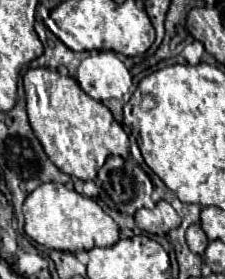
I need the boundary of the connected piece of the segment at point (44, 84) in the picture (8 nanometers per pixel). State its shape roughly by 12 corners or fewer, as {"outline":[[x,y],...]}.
{"outline":[[24,76],[30,126],[46,156],[94,180],[128,134],[74,78]]}

